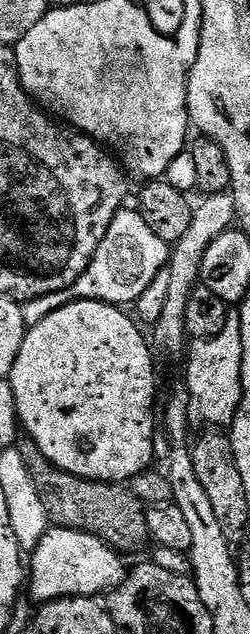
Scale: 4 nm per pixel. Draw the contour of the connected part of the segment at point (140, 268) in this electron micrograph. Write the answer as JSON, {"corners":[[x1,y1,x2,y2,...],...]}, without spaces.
{"corners":[[123,210,112,218,112,226,108,226,108,234,100,242,88,270,72,286,64,290,56,290,50,294,44,294,32,301,33,307,42,308,41,310,53,310,72,303,73,300,102,300,105,304,117,304,119,306,130,306,133,300,138,300,154,284,154,279,167,267,167,260,170,258,171,249,161,240,152,234,148,222,144,222,141,212,137,210]]}

